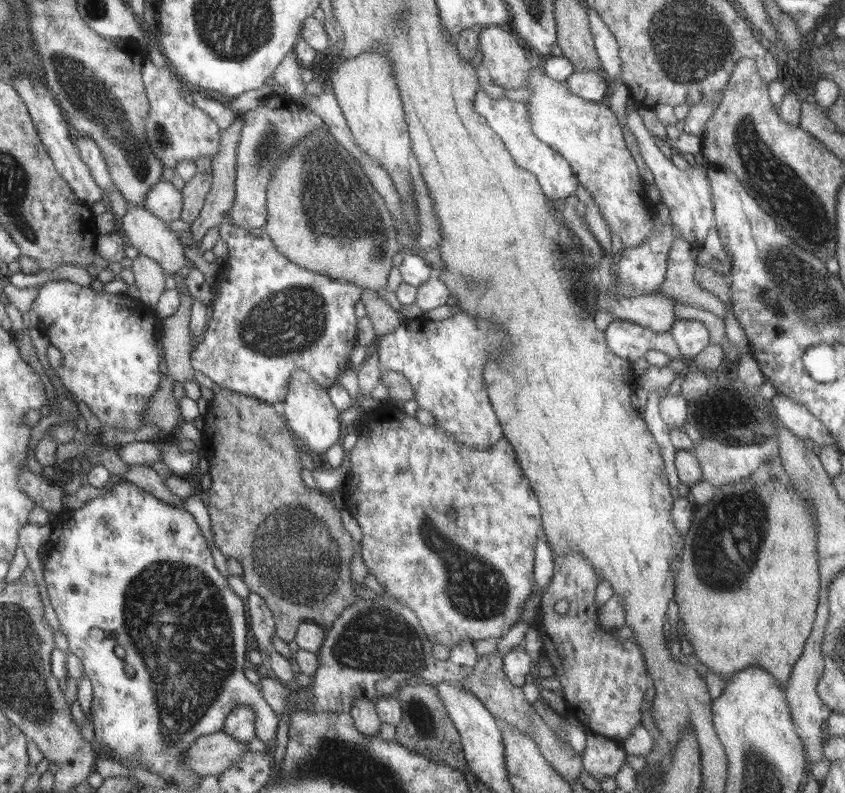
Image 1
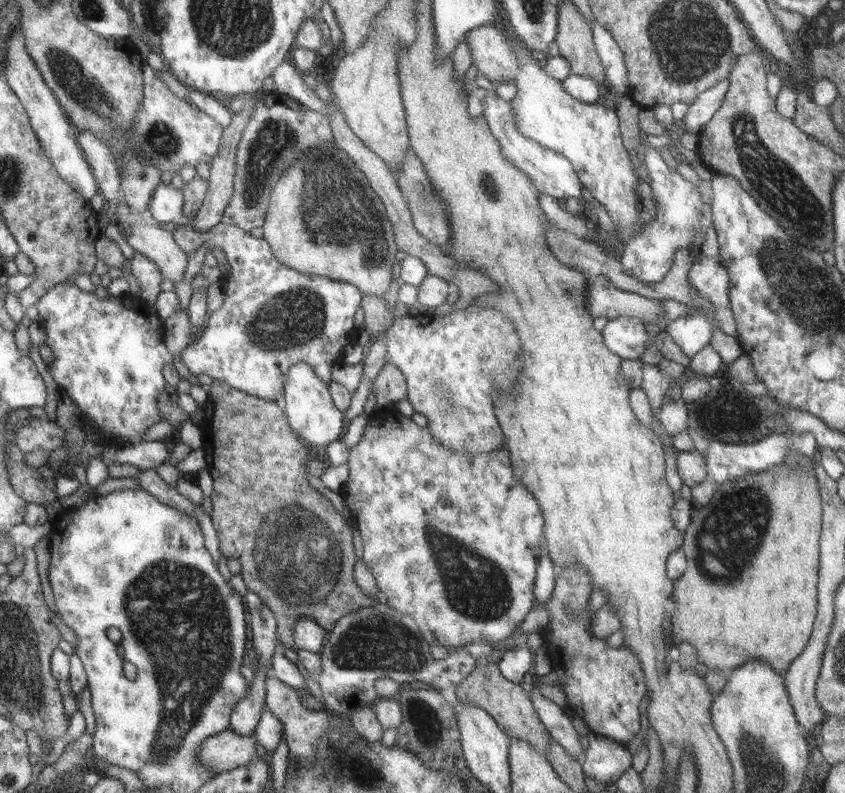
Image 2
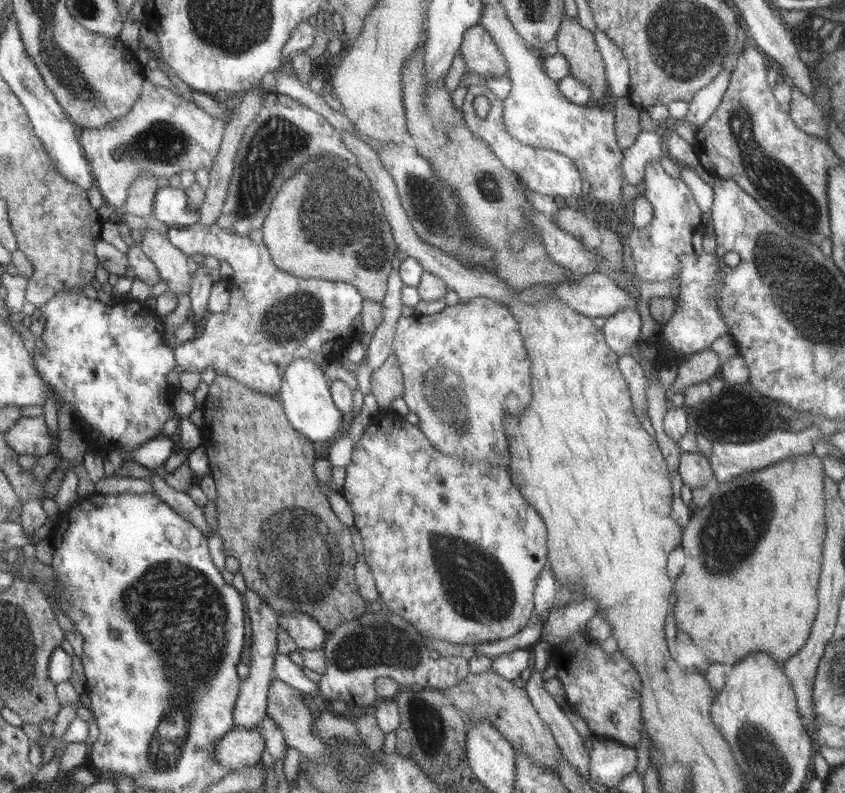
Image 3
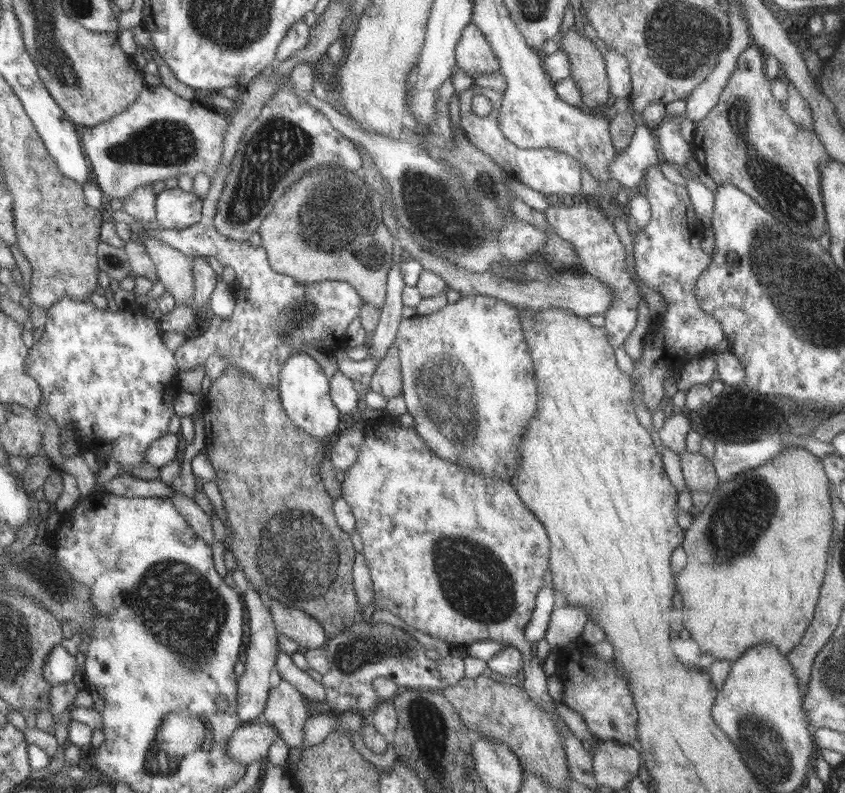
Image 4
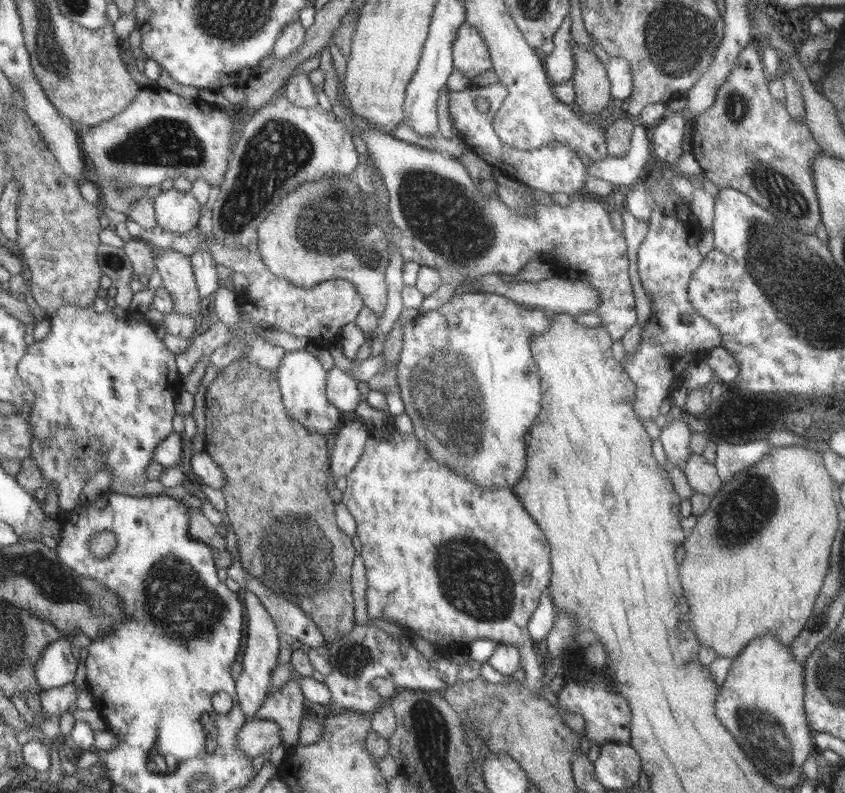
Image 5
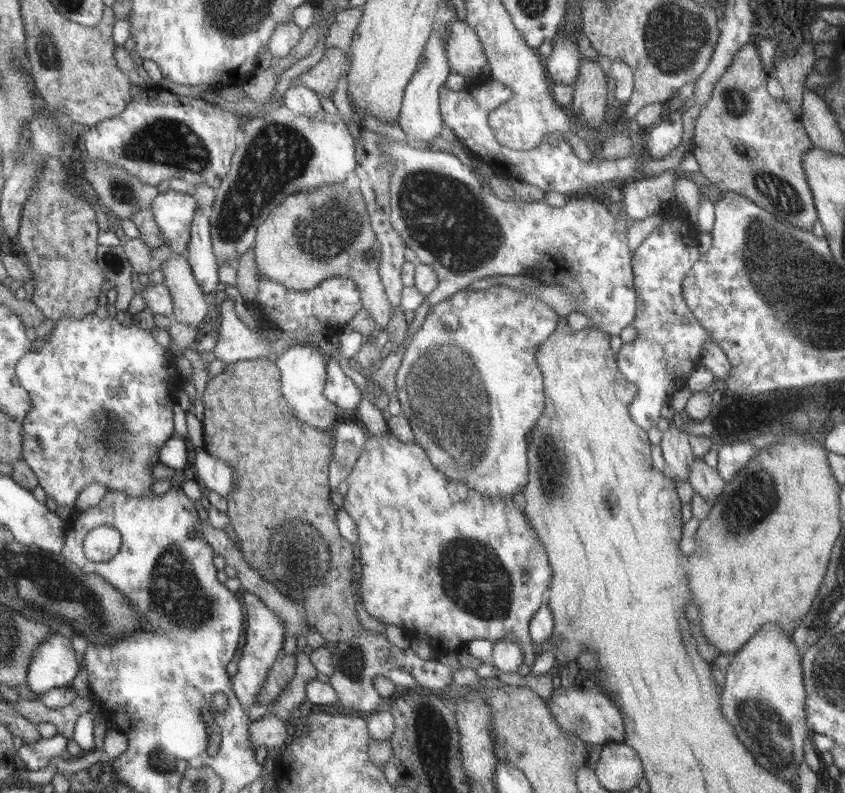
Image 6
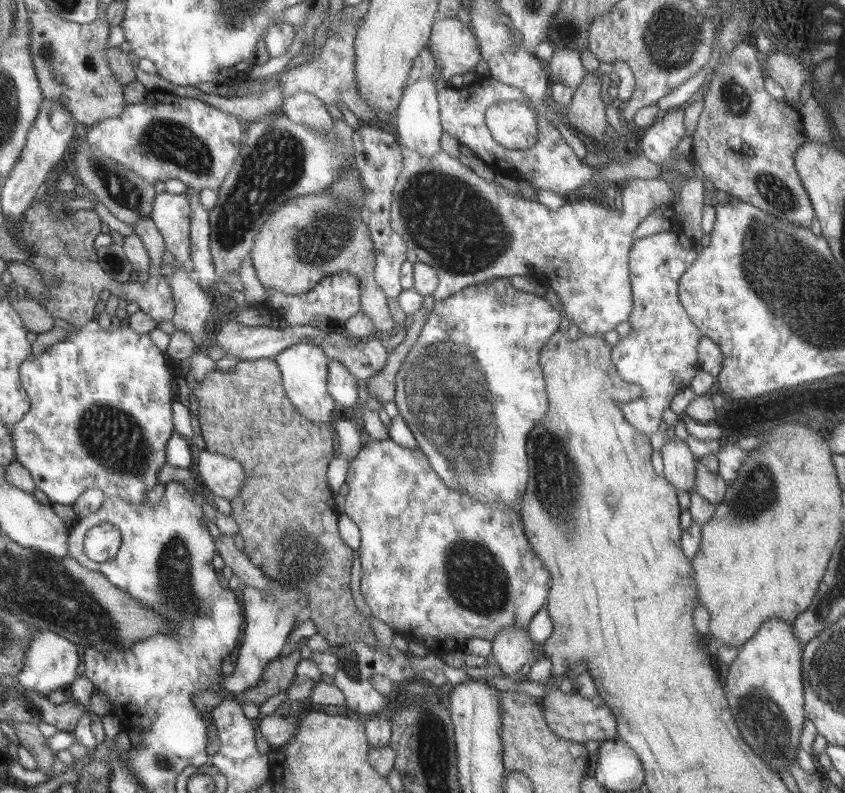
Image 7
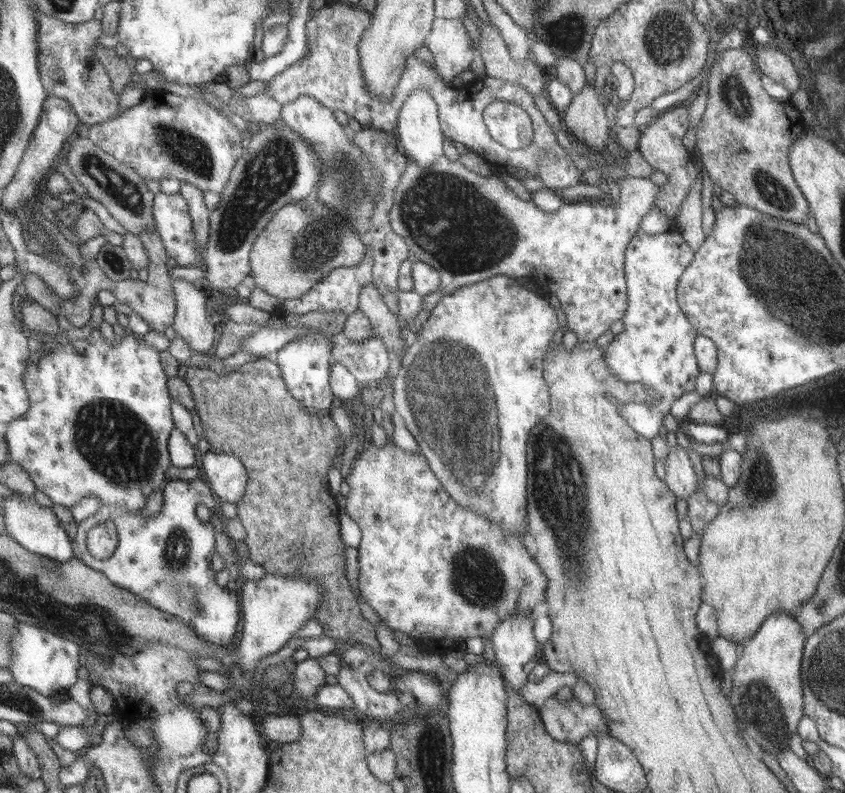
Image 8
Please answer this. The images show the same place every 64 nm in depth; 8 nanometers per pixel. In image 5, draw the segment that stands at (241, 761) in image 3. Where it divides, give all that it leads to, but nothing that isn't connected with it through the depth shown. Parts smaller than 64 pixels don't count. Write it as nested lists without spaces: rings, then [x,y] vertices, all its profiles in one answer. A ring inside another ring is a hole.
[[[250,718],[244,723],[239,734],[239,746],[248,756],[256,758],[272,747],[283,744],[282,730],[272,720]]]

